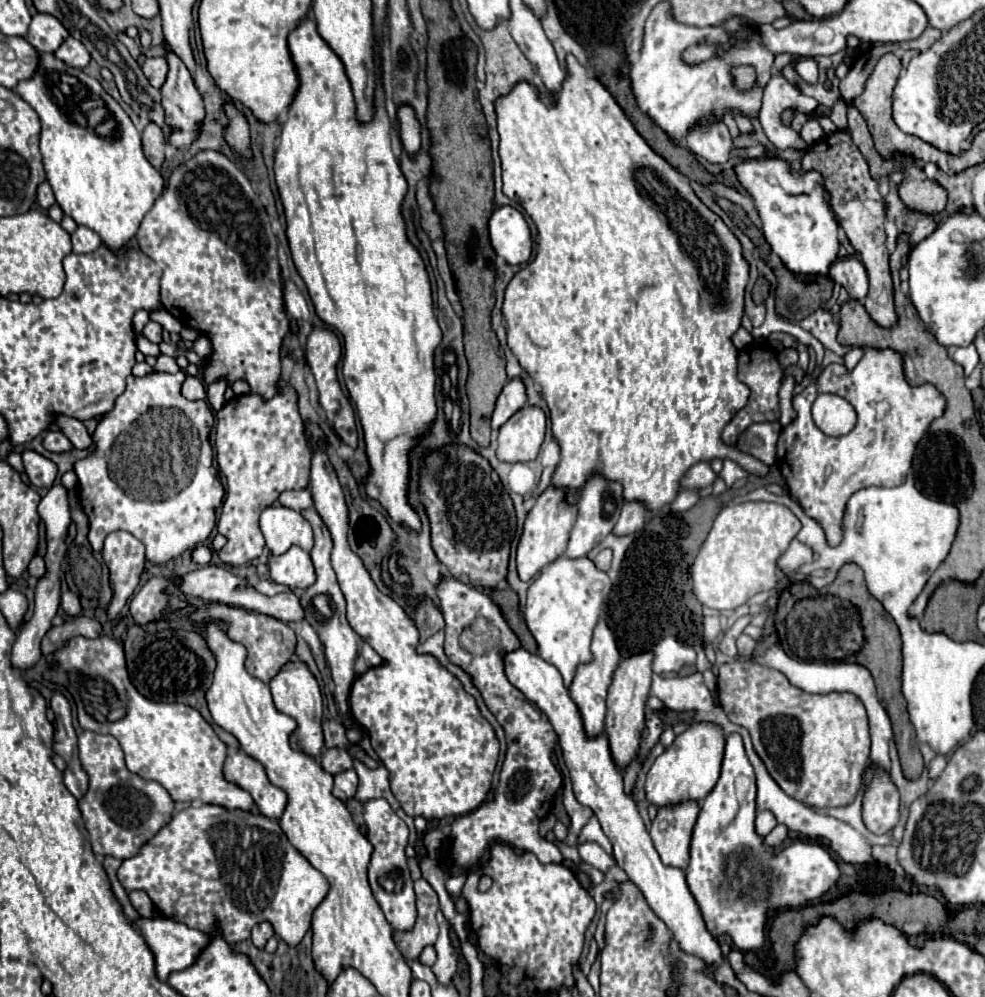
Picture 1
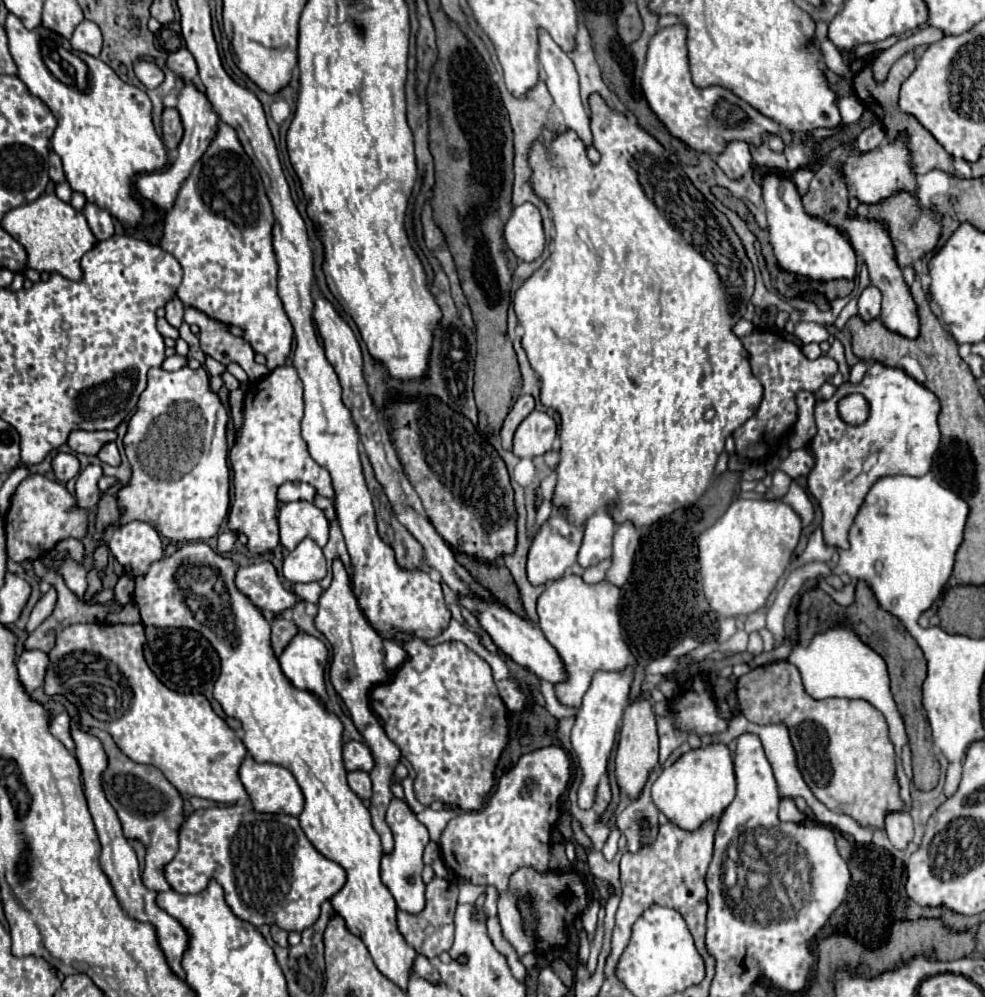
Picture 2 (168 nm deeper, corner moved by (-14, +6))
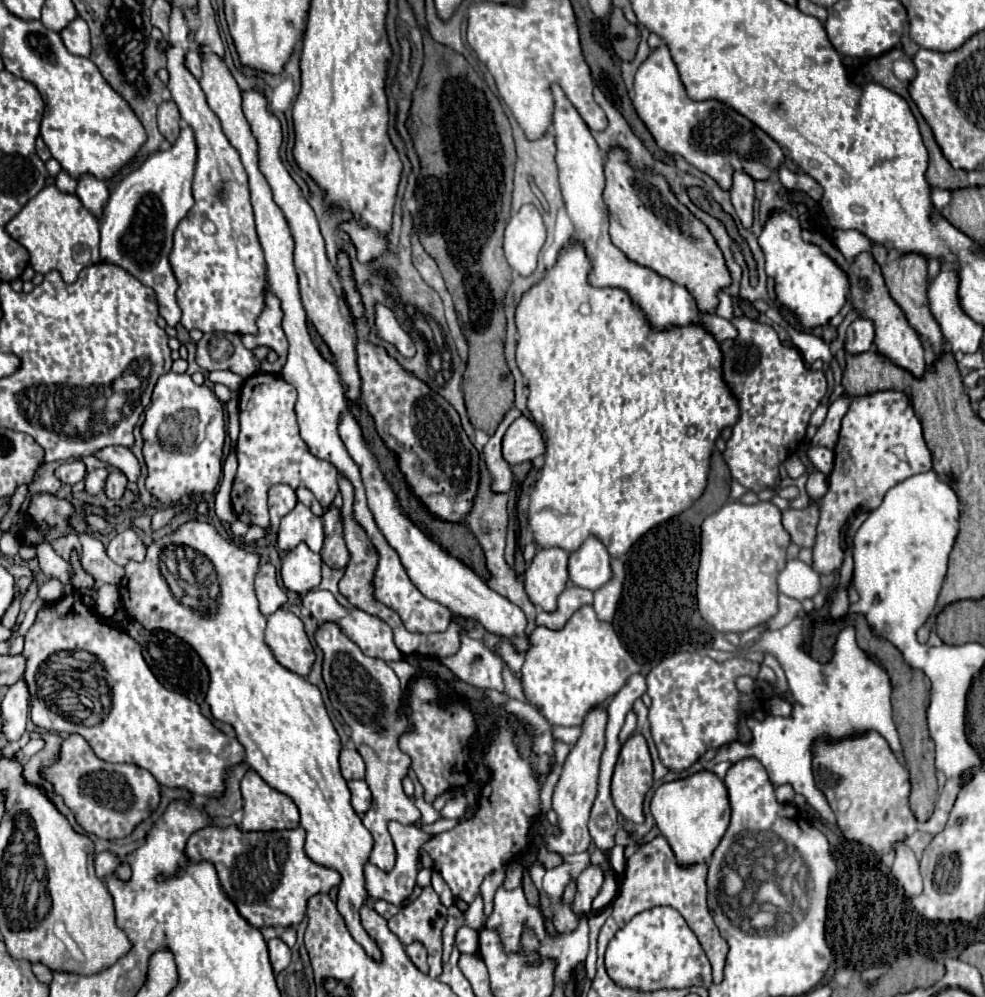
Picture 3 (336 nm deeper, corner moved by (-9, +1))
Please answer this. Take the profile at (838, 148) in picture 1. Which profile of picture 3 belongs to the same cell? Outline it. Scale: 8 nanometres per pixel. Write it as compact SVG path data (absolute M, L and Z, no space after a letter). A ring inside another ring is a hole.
M802 231L802 239L806 243L818 245L848 275L850 297L852 297L850 301L852 301L854 311L858 313L858 317L868 317L872 321L872 325L874 325L874 347L876 347L876 353L888 357L894 365L910 371L916 379L924 377L924 373L926 373L926 359L924 359L924 347L920 343L920 337L908 325L902 309L890 297L888 287L886 287L884 277L882 277L882 271L880 271L880 265L872 259L872 255L870 253L860 253L854 263L848 263L844 259L844 255L822 233L818 233L818 231ZM856 273L858 273L858 279L856 279Z

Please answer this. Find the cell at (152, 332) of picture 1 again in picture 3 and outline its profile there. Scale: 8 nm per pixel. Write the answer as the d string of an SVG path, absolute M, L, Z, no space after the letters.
M186 127L180 131L180 137L168 151L158 151L150 155L138 169L132 169L126 173L112 189L110 199L102 211L100 217L100 233L102 233L102 243L100 243L100 259L104 263L118 265L126 269L130 275L134 275L142 285L154 289L156 299L158 299L158 309L160 315L166 319L168 325L176 325L180 321L180 307L176 303L176 289L178 281L174 277L174 271L170 267L170 251L172 251L172 235L176 225L188 215L188 211L194 205L192 197L192 175L194 175L194 163L196 163L196 143L194 143L194 133Z

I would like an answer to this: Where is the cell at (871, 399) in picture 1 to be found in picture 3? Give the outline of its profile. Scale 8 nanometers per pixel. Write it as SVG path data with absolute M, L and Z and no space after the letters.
M898 391L866 395L866 399L854 399L850 403L850 409L842 419L834 457L828 493L820 501L818 535L812 549L812 569L820 575L830 575L842 567L844 553L840 531L852 513L856 515L862 509L876 509L890 487L932 469L932 457L924 443L918 417L906 395L898 395Z

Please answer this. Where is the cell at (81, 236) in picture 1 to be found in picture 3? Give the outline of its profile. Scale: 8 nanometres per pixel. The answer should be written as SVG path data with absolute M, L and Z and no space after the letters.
M82 175L78 179L76 195L100 219L102 207L106 205L106 199L110 197L110 191L108 191L108 185L102 179L96 179L94 175Z

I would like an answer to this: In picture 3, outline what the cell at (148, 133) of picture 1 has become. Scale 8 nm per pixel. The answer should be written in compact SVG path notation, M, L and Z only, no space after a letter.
M164 101L158 107L158 127L162 131L162 135L174 143L180 135L180 113L174 101Z

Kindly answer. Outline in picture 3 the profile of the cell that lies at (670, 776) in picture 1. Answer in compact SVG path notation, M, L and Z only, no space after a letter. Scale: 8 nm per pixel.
M700 771L686 779L660 785L652 797L650 811L660 833L670 843L680 867L708 863L730 823L728 791L724 783L710 771Z

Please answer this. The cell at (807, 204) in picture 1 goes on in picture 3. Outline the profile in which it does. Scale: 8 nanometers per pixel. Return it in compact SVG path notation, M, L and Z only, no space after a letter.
M776 211L764 225L760 235L760 247L766 257L766 275L776 281L778 301L790 309L806 329L828 325L828 321L842 309L848 293L846 273L812 243L804 243L800 237L798 219L786 211Z

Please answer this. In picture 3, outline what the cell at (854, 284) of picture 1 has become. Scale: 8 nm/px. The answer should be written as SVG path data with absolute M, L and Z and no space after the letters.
M856 319L848 327L844 351L848 355L852 355L852 357L854 355L862 355L862 353L872 349L872 341L874 341L874 327L872 327L870 319Z

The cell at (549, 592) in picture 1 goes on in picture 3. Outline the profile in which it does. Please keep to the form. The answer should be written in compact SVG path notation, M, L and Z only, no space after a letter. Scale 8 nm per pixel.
M590 605L578 609L562 631L536 627L528 643L520 685L528 703L532 703L550 725L580 727L590 709L606 703L622 689L622 683L626 683L630 675L640 673L640 665L634 663L632 655L622 647L612 625L598 621Z

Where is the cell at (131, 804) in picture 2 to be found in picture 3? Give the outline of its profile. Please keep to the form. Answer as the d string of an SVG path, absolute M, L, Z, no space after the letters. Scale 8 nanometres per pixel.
M68 735L60 745L58 761L42 769L42 777L54 785L66 807L74 813L80 827L102 839L118 839L132 833L132 829L150 817L160 803L158 781L138 765L116 765L94 755L86 739Z

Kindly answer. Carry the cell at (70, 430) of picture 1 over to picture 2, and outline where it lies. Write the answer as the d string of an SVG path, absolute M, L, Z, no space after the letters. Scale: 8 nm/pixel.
M115 442L103 444L101 450L99 450L99 454L97 454L97 458L99 458L101 462L105 462L105 464L111 464L111 466L119 464L119 450L117 450Z

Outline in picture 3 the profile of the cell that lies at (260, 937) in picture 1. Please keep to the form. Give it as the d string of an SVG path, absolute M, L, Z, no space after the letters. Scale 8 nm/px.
M270 939L268 941L268 951L270 951L270 963L272 963L272 969L274 973L278 975L280 971L284 971L290 963L290 949L288 945L282 941L282 939Z

